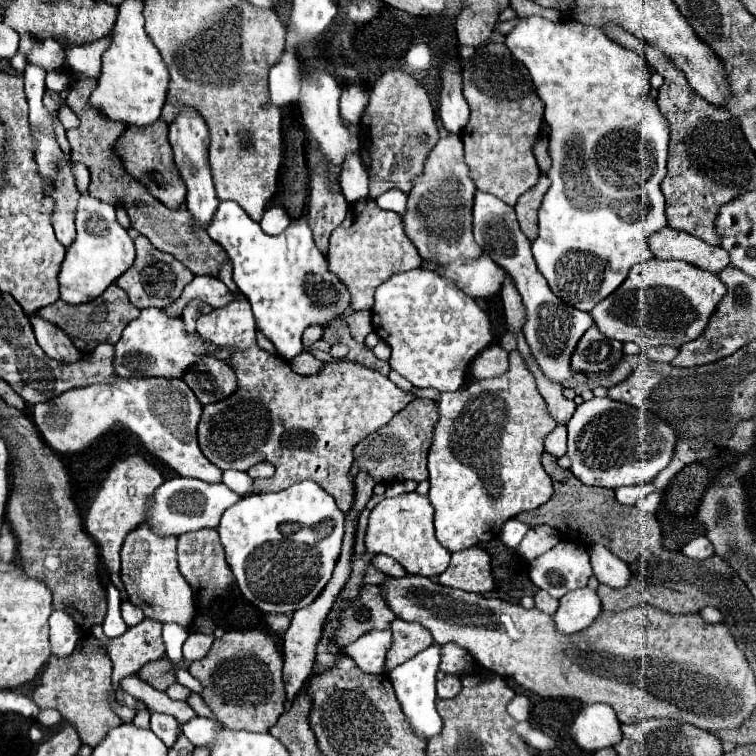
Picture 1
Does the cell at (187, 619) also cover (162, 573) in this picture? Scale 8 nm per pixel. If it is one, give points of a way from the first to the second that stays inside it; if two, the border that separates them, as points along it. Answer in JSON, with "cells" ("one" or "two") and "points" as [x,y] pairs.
{"cells":"one","points":[[172,605],[160,593]]}

